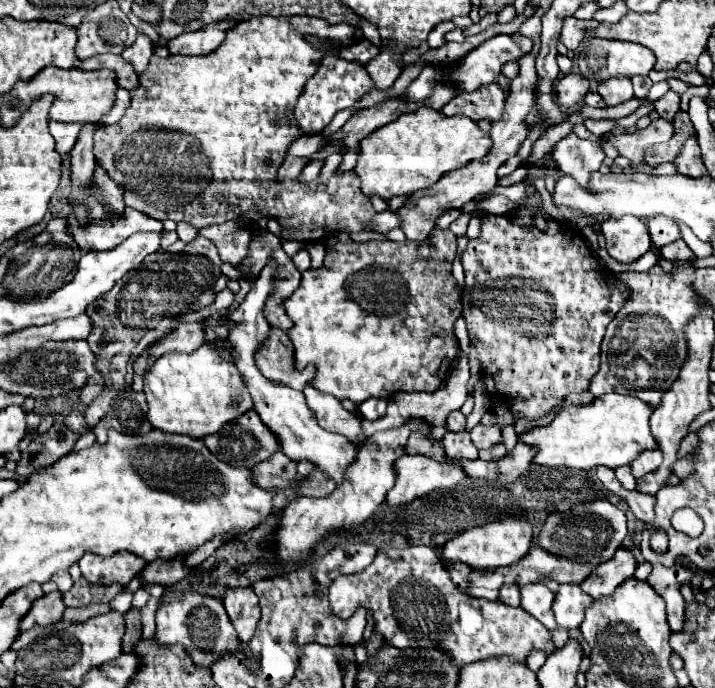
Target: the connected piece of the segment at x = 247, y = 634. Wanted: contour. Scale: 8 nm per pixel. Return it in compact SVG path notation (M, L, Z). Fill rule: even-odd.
M252 587L228 589L224 595L224 607L230 615L232 625L238 631L240 643L248 643L254 633L254 627L258 625L258 615L260 615L258 597L252 591Z

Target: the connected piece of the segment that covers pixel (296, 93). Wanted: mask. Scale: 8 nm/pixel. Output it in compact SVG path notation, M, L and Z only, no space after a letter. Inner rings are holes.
M252 17L248 21L240 21L238 27L228 31L224 43L216 51L212 51L210 55L202 55L202 57L170 55L166 59L162 59L158 55L152 55L148 69L144 73L140 73L140 87L130 91L132 103L130 103L128 111L124 113L124 117L116 125L100 125L98 127L98 133L94 135L94 155L96 155L98 163L106 169L106 173L122 185L126 205L136 209L136 211L142 211L148 217L158 219L158 221L172 219L176 223L180 223L180 221L190 223L190 219L194 217L194 223L196 223L194 227L202 229L202 227L218 225L218 223L224 223L224 221L250 223L252 219L256 219L254 213L260 211L262 217L278 219L278 223L282 225L282 235L286 239L298 239L298 241L306 241L306 243L318 241L318 239L322 239L326 235L340 233L340 231L344 231L344 233L362 231L362 227L370 223L370 219L374 217L376 211L374 211L372 203L362 197L364 193L360 193L360 181L354 181L354 197L336 197L334 195L334 187L330 187L330 183L326 183L320 189L288 189L288 181L284 183L284 181L278 179L278 167L282 165L282 161L284 161L284 157L288 153L290 143L304 135L304 133L300 133L300 127L296 125L296 119L292 117L292 109L296 107L296 101L298 101L306 81L316 73L320 61L328 55L330 49L342 49L342 47L350 47L354 43L358 43L358 39L356 39L354 27L348 25L348 23L330 25L324 19L316 19L316 17ZM308 35L326 39L326 45L322 45L322 49L312 47L312 43L306 41ZM226 208L232 210L232 219L226 219Z

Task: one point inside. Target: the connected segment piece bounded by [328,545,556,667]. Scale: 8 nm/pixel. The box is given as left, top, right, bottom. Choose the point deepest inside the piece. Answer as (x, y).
(415, 604)

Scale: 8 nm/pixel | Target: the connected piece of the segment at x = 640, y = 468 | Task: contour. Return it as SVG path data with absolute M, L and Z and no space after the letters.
M654 449L654 451L644 451L644 453L640 453L634 461L632 461L632 475L636 477L636 479L640 479L640 477L644 477L646 473L652 473L652 471L656 471L658 467L660 467L660 463L662 463L662 453L660 453L660 449Z

